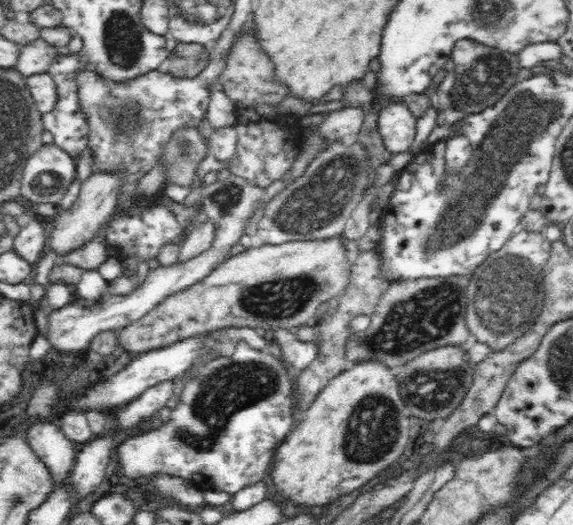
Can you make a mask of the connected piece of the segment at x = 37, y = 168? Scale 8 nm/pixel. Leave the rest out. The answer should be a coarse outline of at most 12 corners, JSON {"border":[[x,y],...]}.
{"border":[[42,145],[23,169],[21,195],[58,205],[76,162]]}

